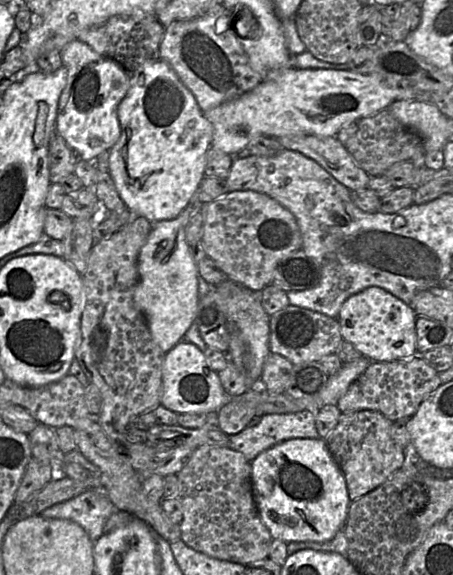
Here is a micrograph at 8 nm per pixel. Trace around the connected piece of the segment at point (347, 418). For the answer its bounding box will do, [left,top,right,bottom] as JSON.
[325,410,405,501]

